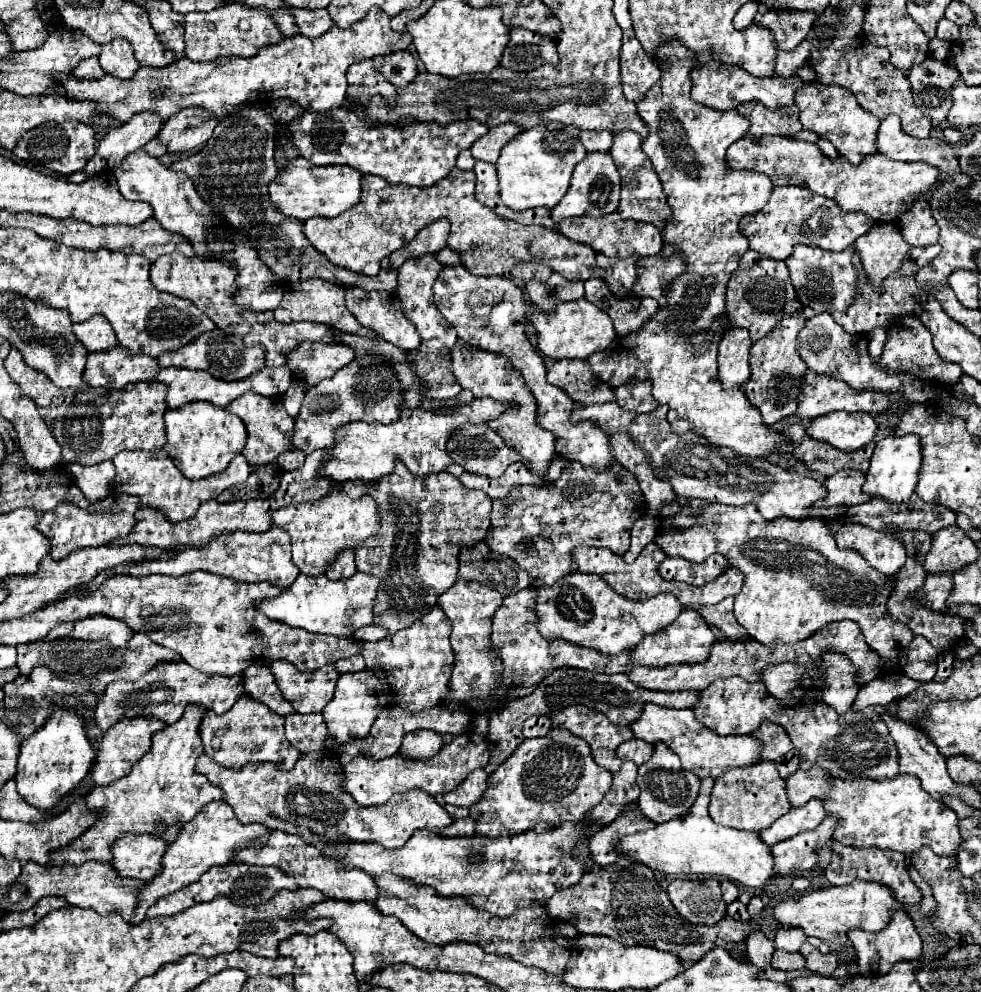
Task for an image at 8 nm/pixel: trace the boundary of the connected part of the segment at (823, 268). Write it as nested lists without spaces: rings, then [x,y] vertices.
[[[795,246],[795,252],[785,260],[791,272],[791,282],[797,290],[797,298],[805,308],[811,308],[815,314],[821,312],[843,312],[851,306],[855,296],[855,268],[851,264],[853,248],[843,252],[829,252],[821,248]]]

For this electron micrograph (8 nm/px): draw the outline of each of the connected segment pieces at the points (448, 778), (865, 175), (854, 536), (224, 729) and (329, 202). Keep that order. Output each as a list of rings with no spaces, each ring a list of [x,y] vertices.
[[[467,730],[461,736],[453,738],[453,742],[447,744],[443,752],[439,752],[439,756],[433,756],[431,760],[409,760],[409,758],[405,760],[399,754],[373,760],[371,756],[359,754],[349,764],[341,766],[341,774],[345,778],[341,788],[347,794],[351,794],[359,806],[365,808],[385,804],[393,794],[415,790],[415,788],[427,792],[429,796],[447,794],[455,790],[475,768],[485,768],[487,762],[489,762],[489,748],[485,738],[475,734],[473,730]]]
[[[747,136],[727,148],[727,166],[733,170],[751,170],[767,174],[773,186],[805,186],[815,194],[831,198],[843,212],[863,212],[875,222],[895,222],[913,198],[929,194],[939,182],[939,170],[919,162],[895,162],[883,154],[869,156],[863,164],[853,166],[851,162],[837,158],[829,160],[811,142],[791,140],[787,136]]]
[[[843,524],[835,534],[835,540],[839,548],[859,552],[871,568],[885,576],[899,572],[907,560],[903,540],[871,528],[859,528],[859,524]]]
[[[243,696],[243,700],[239,700],[239,704],[235,704],[225,714],[207,710],[201,720],[199,736],[205,752],[227,768],[241,768],[249,762],[273,762],[279,770],[291,770],[295,766],[295,760],[301,758],[301,752],[287,744],[283,724],[283,716],[275,714],[265,704],[259,704],[259,700]]]
[[[295,158],[285,168],[279,168],[279,174],[269,184],[269,200],[277,212],[283,212],[289,218],[297,218],[301,222],[313,216],[339,216],[347,208],[355,206],[361,196],[359,178],[363,174],[349,166],[315,166],[307,160]]]

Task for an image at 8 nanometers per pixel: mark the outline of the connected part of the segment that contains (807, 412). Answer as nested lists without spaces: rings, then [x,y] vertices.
[[[811,370],[805,372],[803,382],[801,382],[801,392],[797,396],[797,412],[795,416],[805,420],[805,418],[815,418],[815,416],[823,416],[827,412],[835,412],[835,410],[845,410],[845,412],[869,412],[869,414],[877,414],[877,412],[887,412],[889,406],[889,396],[887,394],[879,394],[879,392],[851,392],[851,388],[847,388],[847,384],[843,384],[843,380],[835,380],[829,376],[819,376]]]

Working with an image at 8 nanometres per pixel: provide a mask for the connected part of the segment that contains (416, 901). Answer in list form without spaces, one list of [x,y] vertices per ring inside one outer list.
[[[379,874],[373,876],[373,880],[377,884],[377,900],[373,902],[375,908],[385,916],[397,916],[415,936],[425,942],[449,944],[455,940],[465,940],[481,946],[487,954],[509,956],[515,962],[541,968],[555,976],[563,974],[567,966],[571,952],[549,938],[553,935],[555,923],[547,916],[545,908],[523,908],[515,910],[509,918],[497,918],[487,912],[475,912],[475,908],[467,908],[463,900],[437,898],[429,888],[415,888],[413,884],[407,884],[407,880],[399,880],[393,874]]]

